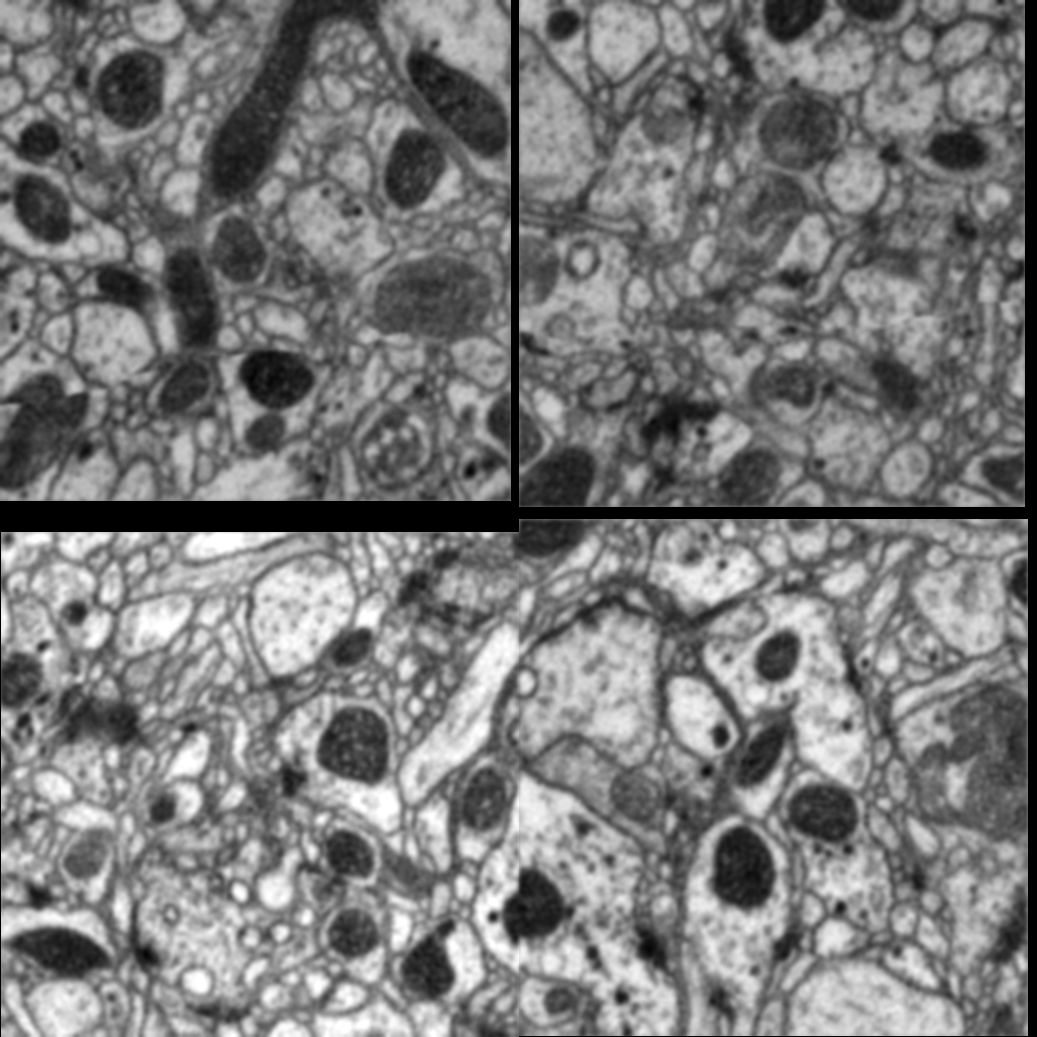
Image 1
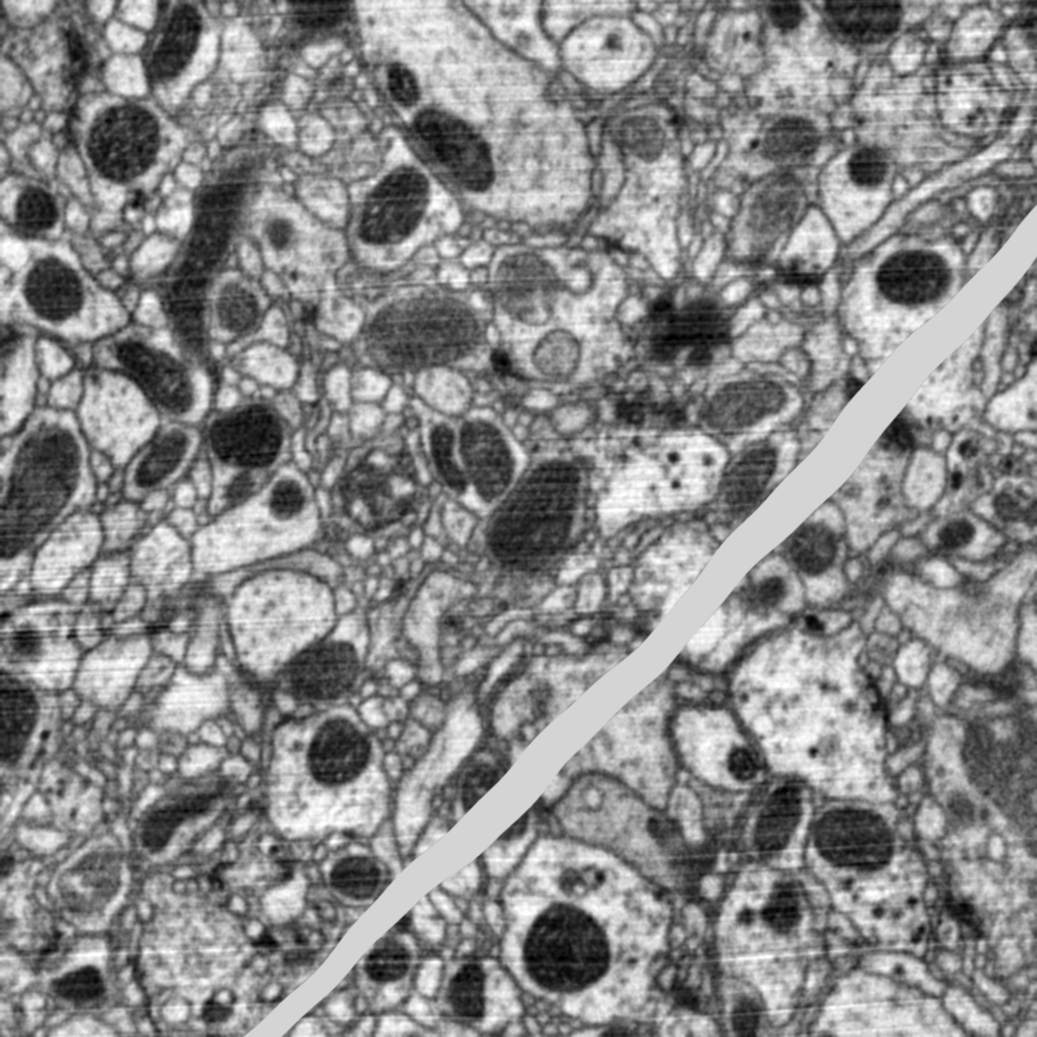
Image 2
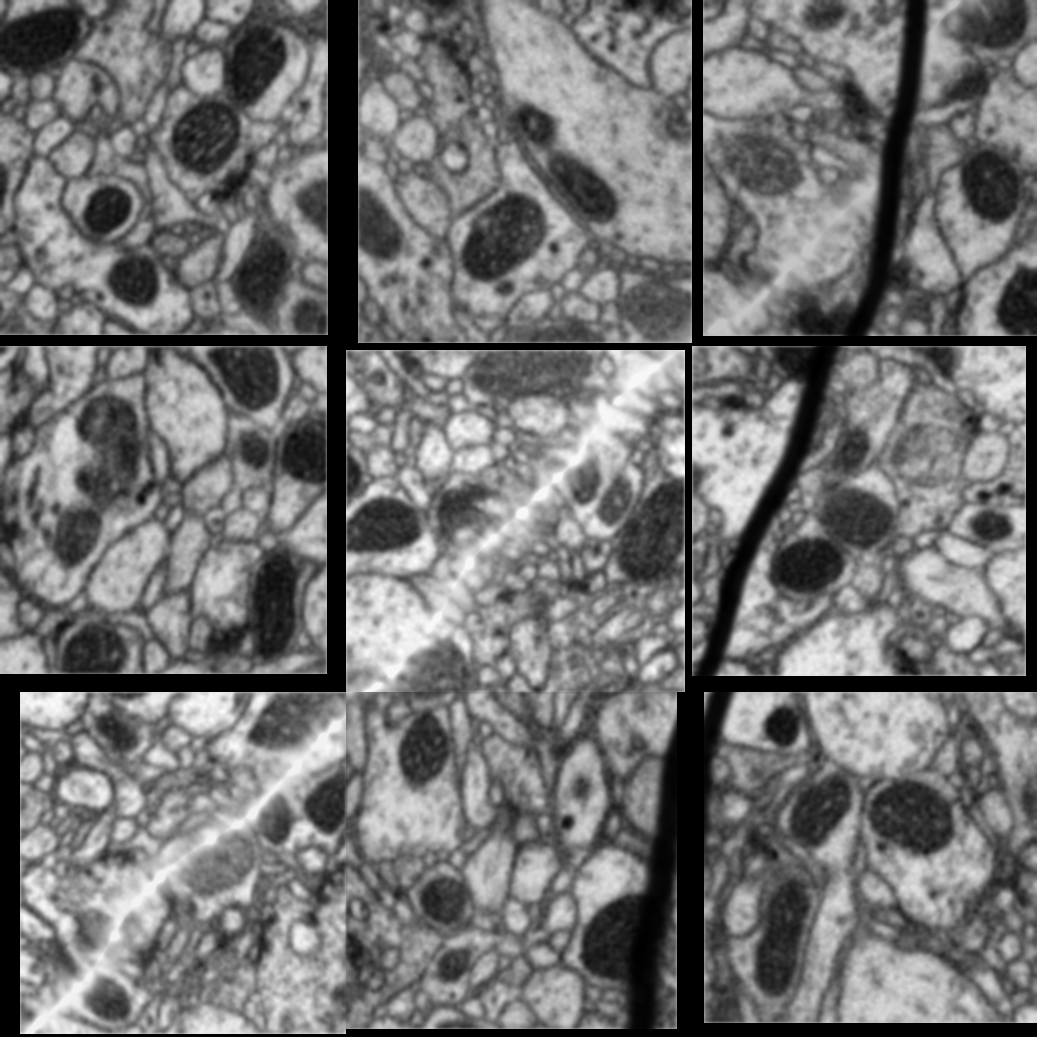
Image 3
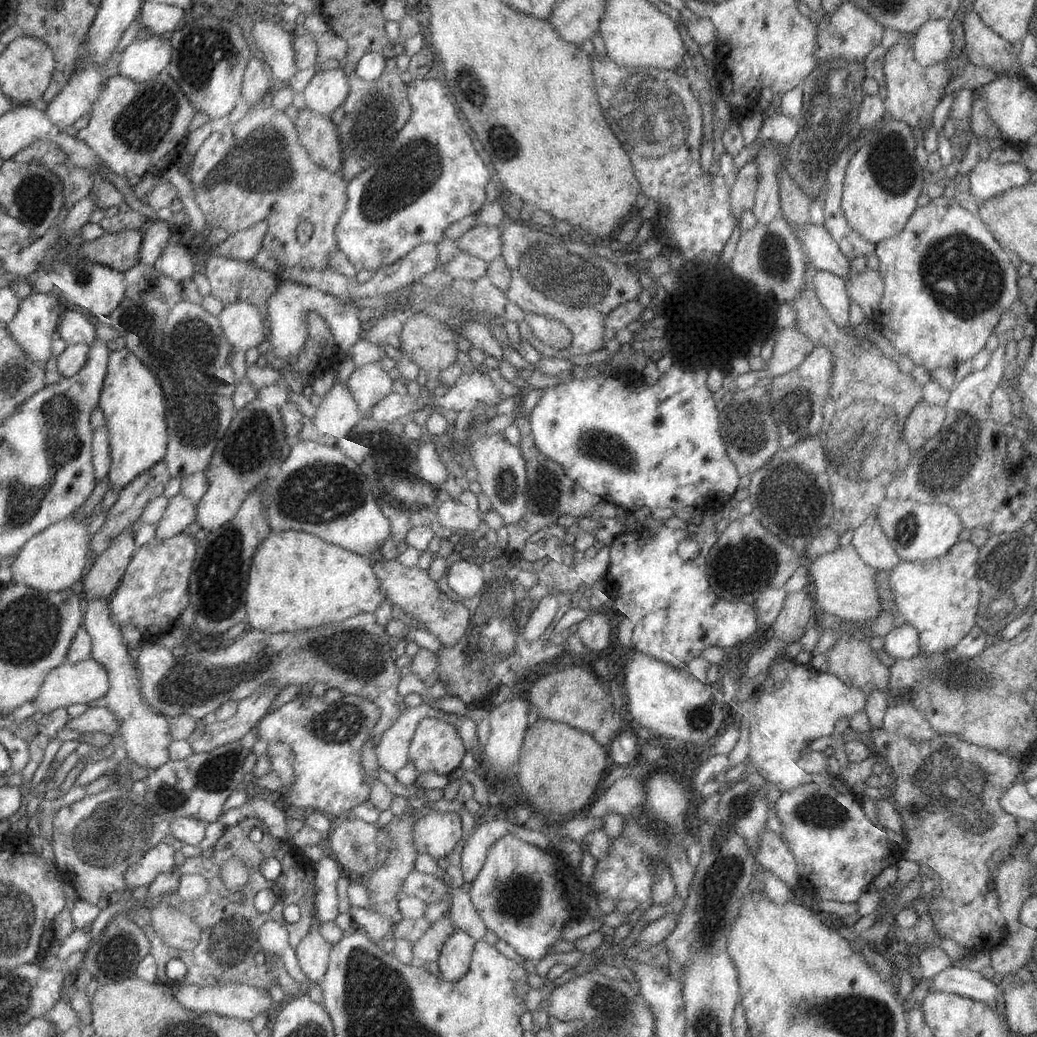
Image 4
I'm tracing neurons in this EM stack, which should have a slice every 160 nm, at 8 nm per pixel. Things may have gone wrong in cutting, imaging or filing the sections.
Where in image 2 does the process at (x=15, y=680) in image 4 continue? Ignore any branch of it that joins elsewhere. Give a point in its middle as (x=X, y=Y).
(x=41, y=638)

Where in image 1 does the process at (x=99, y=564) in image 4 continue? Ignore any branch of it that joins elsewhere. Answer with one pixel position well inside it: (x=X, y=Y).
(x=130, y=444)

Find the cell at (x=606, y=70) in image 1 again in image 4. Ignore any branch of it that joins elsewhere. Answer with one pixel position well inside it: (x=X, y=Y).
(x=636, y=34)

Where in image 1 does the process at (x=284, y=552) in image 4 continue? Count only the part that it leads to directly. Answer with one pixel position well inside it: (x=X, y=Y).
(x=300, y=607)

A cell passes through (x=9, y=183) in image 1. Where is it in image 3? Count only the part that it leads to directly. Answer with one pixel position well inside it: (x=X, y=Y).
(x=133, y=284)

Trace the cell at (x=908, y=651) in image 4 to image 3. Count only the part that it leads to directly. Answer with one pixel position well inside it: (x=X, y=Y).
(x=964, y=637)

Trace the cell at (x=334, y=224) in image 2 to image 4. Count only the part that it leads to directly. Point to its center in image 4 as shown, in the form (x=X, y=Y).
(x=320, y=135)

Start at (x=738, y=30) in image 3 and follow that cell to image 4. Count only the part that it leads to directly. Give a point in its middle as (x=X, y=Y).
(x=572, y=20)

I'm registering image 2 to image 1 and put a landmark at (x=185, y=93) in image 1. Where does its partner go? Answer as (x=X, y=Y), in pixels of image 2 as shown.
(x=169, y=145)

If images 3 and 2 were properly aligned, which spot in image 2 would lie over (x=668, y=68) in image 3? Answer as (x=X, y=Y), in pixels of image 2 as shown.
(x=543, y=25)

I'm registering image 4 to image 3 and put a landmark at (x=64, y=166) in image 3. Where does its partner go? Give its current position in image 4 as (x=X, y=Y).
(x=3, y=142)

